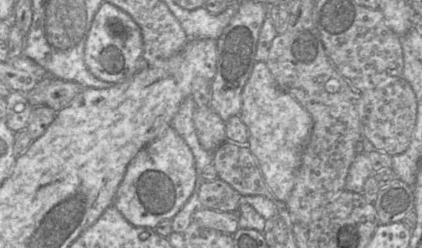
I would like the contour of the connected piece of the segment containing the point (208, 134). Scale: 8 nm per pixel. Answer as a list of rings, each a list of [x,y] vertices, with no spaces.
[[[196,107],[193,121],[201,146],[214,152],[226,141],[226,122],[210,107]]]

